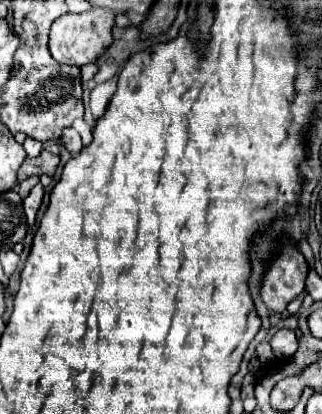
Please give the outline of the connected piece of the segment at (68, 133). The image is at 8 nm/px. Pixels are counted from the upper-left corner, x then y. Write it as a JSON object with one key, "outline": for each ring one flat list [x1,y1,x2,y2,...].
{"outline":[[73,127,63,129,63,133,61,133,61,143,63,143,63,147,65,147,69,153,73,153,73,155,83,149,81,137,79,137,79,133,77,133]]}

